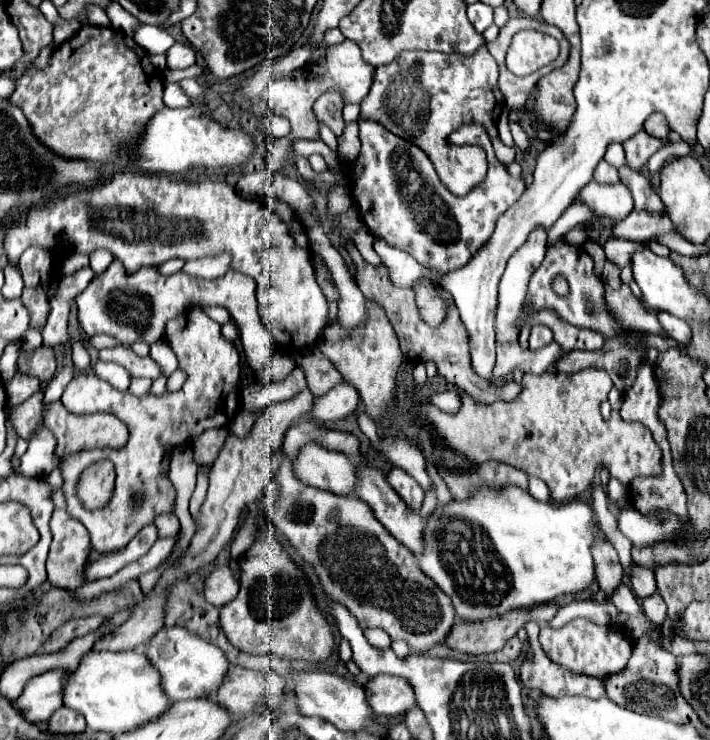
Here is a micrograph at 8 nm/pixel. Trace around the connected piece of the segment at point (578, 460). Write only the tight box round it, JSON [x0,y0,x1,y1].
[418,368,660,504]

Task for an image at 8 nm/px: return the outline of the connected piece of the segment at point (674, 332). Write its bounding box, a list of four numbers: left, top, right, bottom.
[658,312,690,340]

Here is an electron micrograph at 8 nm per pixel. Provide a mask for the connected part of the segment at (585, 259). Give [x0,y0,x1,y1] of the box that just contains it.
[526,236,622,338]

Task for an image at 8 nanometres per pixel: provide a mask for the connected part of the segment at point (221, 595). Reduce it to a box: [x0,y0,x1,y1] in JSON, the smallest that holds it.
[204,562,238,608]

